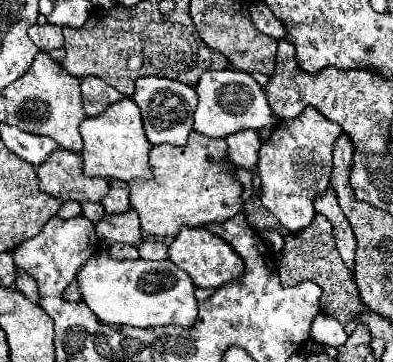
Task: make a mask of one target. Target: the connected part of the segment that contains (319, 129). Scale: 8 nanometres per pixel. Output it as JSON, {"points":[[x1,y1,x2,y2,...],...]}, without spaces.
{"points":[[305,107,299,117,283,119,271,133,269,143,259,151,259,177,261,177,261,201,263,205,287,227,291,233,305,229,313,217,313,201,323,195,329,187,331,179,331,151,335,139,343,133,343,129,323,117,315,107]]}

